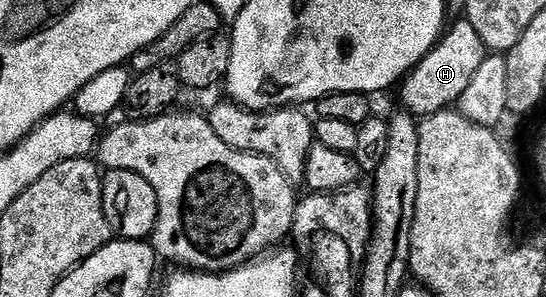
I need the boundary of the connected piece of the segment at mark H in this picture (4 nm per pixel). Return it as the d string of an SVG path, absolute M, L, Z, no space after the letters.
M468 19L457 21L448 28L436 47L400 82L404 112L412 113L414 118L424 119L435 115L440 109L456 106L487 56L483 39L479 39L479 31L471 27Z

